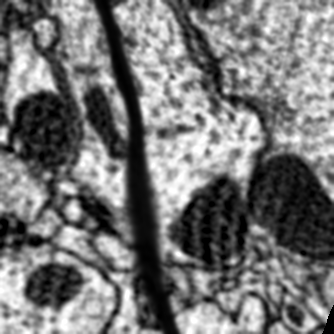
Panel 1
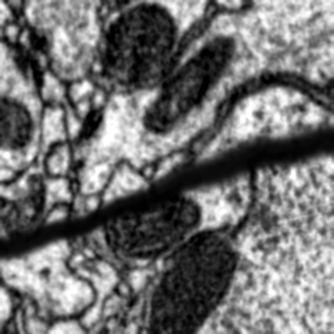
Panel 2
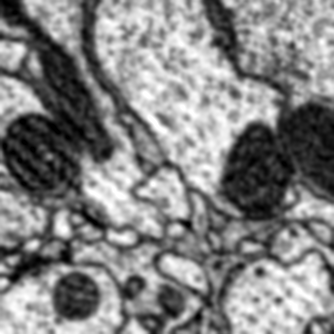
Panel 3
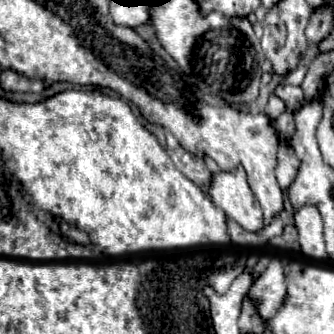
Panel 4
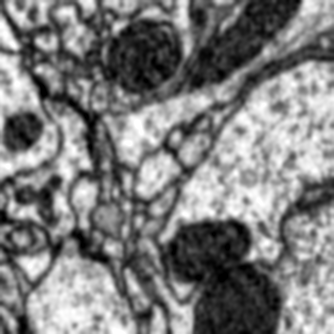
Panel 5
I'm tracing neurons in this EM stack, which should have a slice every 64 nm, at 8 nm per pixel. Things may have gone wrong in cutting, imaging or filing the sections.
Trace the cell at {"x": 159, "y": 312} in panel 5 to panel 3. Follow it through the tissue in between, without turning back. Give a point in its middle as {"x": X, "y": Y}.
{"x": 322, "y": 232}

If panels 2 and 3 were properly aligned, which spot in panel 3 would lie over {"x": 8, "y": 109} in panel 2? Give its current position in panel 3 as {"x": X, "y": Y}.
{"x": 63, "y": 293}

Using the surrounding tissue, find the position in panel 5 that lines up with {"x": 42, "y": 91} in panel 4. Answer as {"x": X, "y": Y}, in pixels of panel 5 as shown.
{"x": 329, "y": 56}

